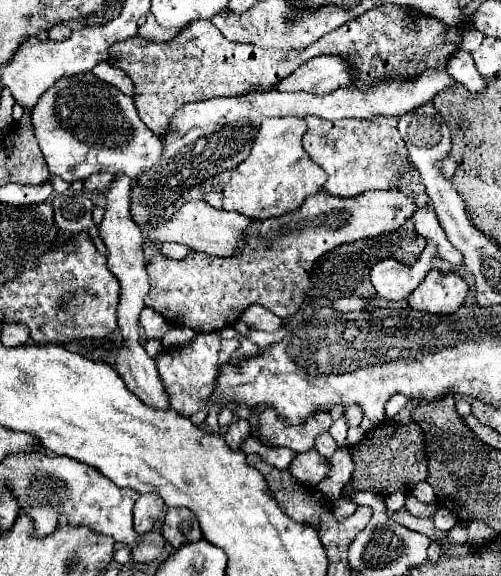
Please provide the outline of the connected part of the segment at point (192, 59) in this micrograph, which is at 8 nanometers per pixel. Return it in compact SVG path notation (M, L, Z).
M194 21L184 27L182 35L176 35L168 43L152 43L140 35L114 43L110 47L110 59L118 59L118 67L124 69L134 81L136 109L146 127L160 135L168 129L170 115L190 101L204 101L212 97L244 95L252 85L274 85L282 77L290 75L298 63L304 63L316 55L332 55L334 39L322 37L302 51L278 51L260 49L256 45L228 41L212 21Z

